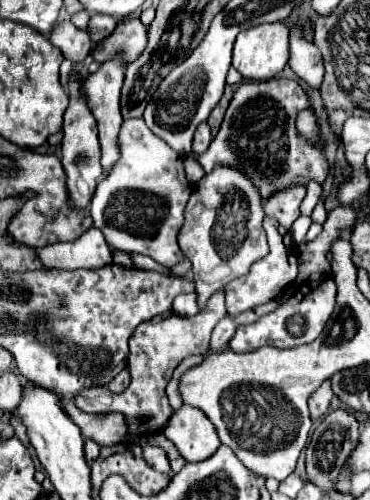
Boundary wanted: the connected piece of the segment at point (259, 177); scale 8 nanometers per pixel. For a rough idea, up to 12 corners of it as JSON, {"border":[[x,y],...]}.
{"border":[[293,79],[243,83],[195,159],[239,167],[263,199],[323,183],[325,153],[295,129]]}

